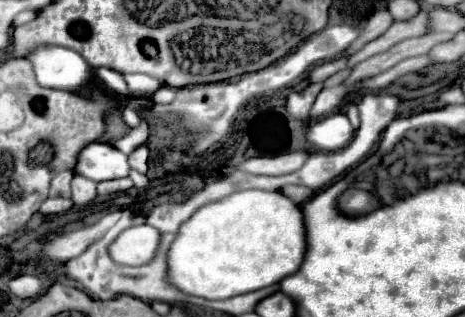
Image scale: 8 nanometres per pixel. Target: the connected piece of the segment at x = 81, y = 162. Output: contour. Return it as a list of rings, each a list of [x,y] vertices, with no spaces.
[[[101,141],[89,143],[87,147],[81,149],[81,153],[77,157],[75,173],[85,175],[91,181],[127,177],[129,175],[127,155],[109,143],[101,143]]]

